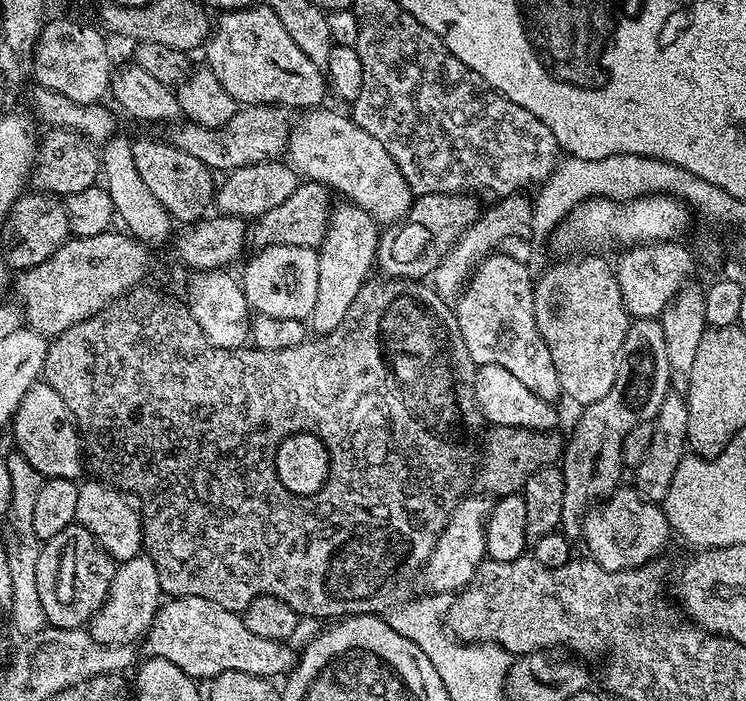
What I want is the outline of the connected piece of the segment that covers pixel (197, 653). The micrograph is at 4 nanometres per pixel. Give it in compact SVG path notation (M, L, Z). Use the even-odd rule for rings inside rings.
M193 596L165 599L156 612L154 622L148 627L143 644L149 657L176 663L185 674L201 681L204 679L204 682L224 672L245 672L265 678L283 677L291 673L298 659L297 653L287 643L261 638L246 630L243 615L226 610L206 598Z

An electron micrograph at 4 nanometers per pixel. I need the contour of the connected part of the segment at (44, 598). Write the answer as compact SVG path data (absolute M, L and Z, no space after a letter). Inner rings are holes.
M81 524L66 526L54 538L40 544L37 564L39 601L47 623L53 628L83 628L106 602L110 582L114 582L117 561Z

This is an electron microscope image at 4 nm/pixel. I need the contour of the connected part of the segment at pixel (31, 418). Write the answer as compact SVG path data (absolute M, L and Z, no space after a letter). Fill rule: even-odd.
M46 382L33 384L22 398L15 416L12 417L10 433L16 439L15 446L24 454L26 461L34 466L44 478L66 478L79 481L82 468L82 441L80 431L72 420L70 410L58 394Z

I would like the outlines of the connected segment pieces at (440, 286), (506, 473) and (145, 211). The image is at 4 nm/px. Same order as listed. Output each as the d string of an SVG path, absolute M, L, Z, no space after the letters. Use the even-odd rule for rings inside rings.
M516 193L497 199L494 206L489 209L487 207L479 218L463 232L462 237L447 252L446 258L438 264L430 277L433 288L440 296L457 297L476 265L491 255L497 249L496 246L510 238L528 238L531 235L533 201L526 197L527 195L523 193Z
M499 426L491 429L488 441L483 441L482 455L478 460L478 471L474 476L474 484L481 493L493 492L493 497L511 496L519 493L524 483L543 468L553 467L563 457L565 437L559 436L559 431L539 432L525 428L502 428Z
M123 134L112 136L101 145L100 153L104 187L111 196L115 215L124 222L123 227L128 234L150 246L164 242L167 238L169 241L174 230L174 222L158 198L147 188L146 182L139 177L138 168L134 163L131 139L124 137Z

